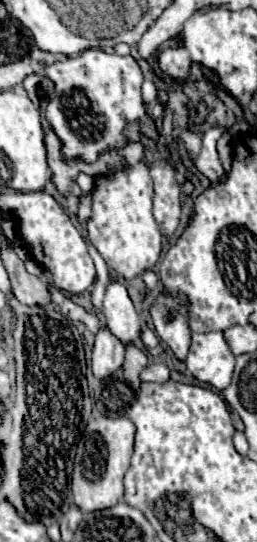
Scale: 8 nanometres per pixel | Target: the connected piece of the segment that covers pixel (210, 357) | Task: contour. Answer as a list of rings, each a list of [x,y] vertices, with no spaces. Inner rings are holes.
[[[194,332],[186,366],[196,380],[206,382],[218,390],[224,390],[230,384],[230,378],[234,372],[234,354],[224,334]]]

